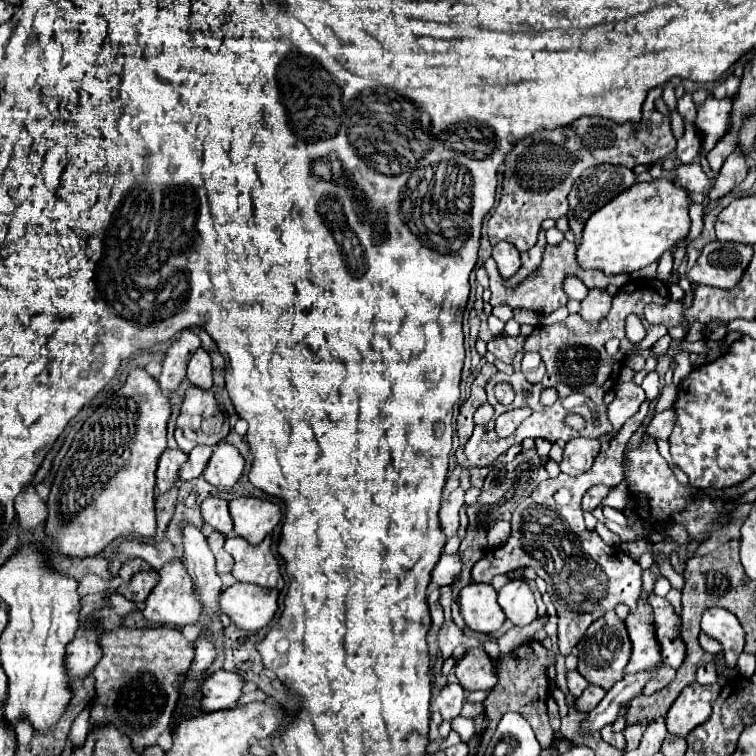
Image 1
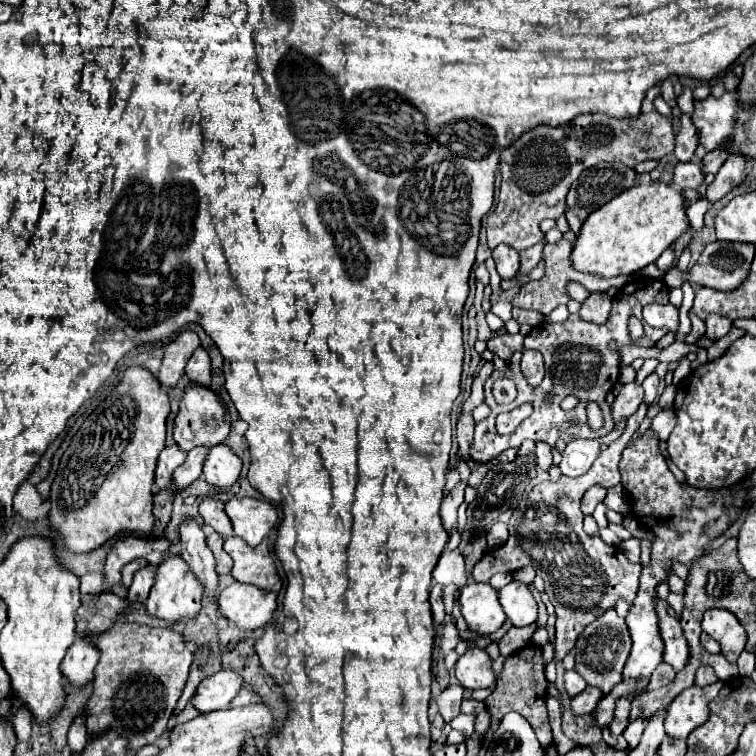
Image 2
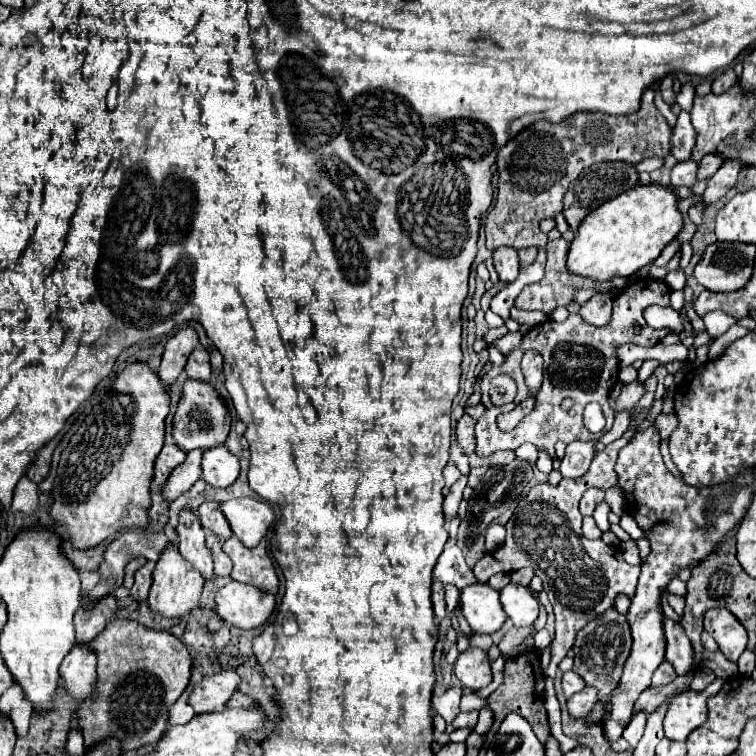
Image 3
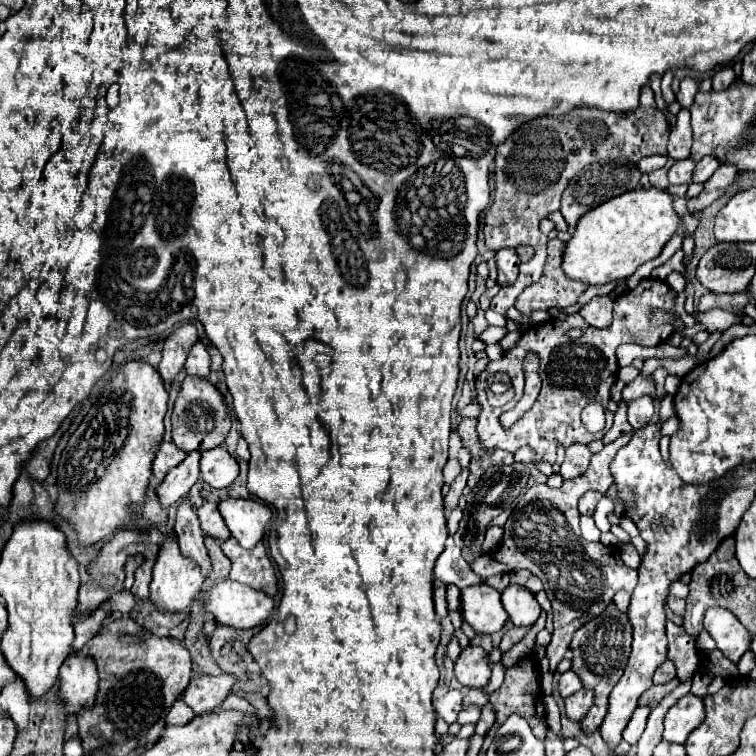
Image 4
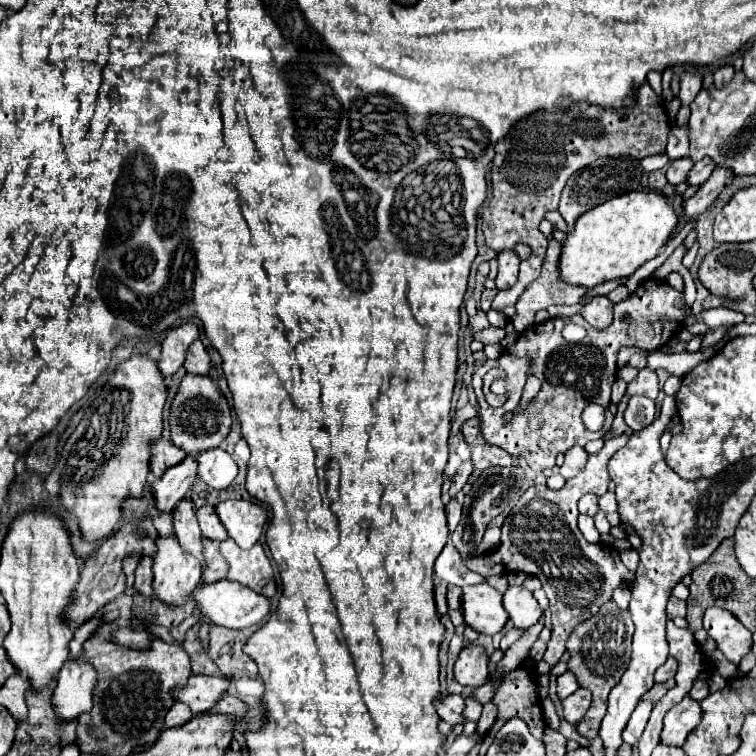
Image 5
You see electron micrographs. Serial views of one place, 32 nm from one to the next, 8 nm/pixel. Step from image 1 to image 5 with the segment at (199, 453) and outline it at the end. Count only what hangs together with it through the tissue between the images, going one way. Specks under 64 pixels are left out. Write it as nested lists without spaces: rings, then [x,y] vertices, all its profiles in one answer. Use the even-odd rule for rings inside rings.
[[[184,458],[180,464],[168,468],[162,478],[152,484],[152,496],[160,512],[172,512],[176,502],[188,496],[188,486],[196,478],[196,460]]]

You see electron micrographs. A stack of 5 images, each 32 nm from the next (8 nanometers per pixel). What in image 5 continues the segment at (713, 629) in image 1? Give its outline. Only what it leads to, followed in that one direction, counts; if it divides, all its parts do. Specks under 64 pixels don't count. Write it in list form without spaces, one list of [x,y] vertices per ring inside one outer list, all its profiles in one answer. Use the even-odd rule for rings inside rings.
[[[708,608],[704,612],[704,630],[716,640],[718,650],[734,666],[738,666],[740,660],[752,650],[752,632],[746,630],[728,610]]]

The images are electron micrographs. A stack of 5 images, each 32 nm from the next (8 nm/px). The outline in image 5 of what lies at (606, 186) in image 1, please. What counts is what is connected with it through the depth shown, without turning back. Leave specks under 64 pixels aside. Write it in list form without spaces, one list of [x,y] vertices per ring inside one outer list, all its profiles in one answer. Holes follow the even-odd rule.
[[[626,156],[626,158],[598,158],[588,168],[570,176],[570,180],[566,182],[566,186],[562,190],[558,212],[562,214],[566,224],[574,224],[580,214],[584,214],[586,210],[590,210],[598,204],[604,204],[610,198],[616,198],[618,192],[626,194],[626,192],[638,190],[640,178],[642,178],[642,166],[640,166],[640,160],[636,160],[636,158],[630,158],[630,156]]]

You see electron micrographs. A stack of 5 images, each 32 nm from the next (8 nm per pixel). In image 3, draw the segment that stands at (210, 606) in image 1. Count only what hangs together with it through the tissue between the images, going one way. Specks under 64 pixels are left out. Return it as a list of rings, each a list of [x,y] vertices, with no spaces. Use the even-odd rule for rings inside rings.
[[[188,508],[180,510],[176,532],[178,532],[180,554],[188,558],[188,562],[194,564],[194,568],[200,570],[206,580],[210,580],[214,576],[212,554],[208,554],[208,548],[204,544],[204,530],[200,528],[200,520],[192,510]]]

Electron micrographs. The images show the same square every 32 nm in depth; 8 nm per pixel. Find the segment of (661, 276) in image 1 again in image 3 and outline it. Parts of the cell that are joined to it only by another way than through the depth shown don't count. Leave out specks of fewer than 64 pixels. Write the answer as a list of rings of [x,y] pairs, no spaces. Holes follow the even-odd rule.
[[[678,238],[671,241],[662,251],[661,255],[652,263],[658,267],[664,267],[680,249]]]

